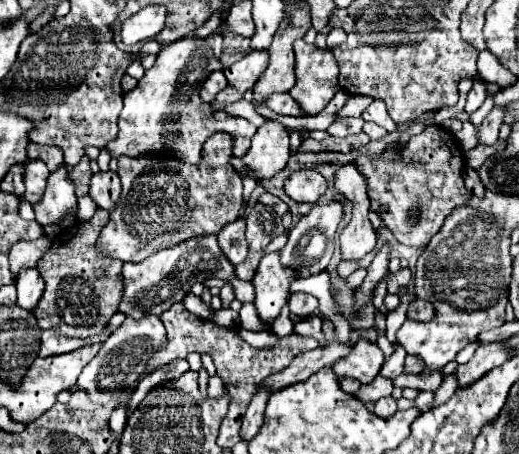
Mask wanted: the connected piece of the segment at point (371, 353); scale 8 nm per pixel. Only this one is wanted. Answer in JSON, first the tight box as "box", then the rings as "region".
{"box":[331,337,385,383],"region":[[[361,337],[355,343],[351,355],[339,359],[331,369],[339,377],[354,378],[361,383],[369,383],[377,377],[383,361],[385,361],[385,355],[377,347],[377,343],[371,343]]]}

